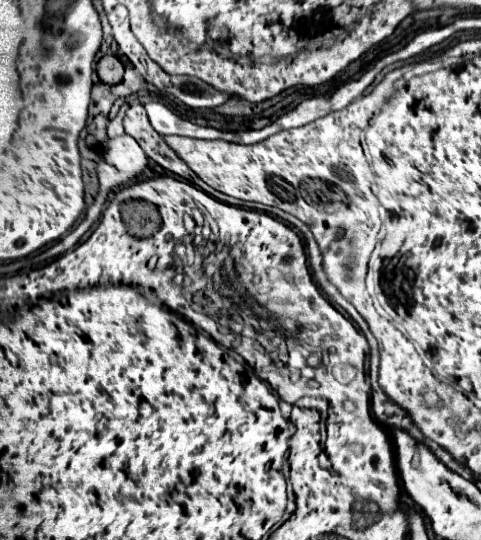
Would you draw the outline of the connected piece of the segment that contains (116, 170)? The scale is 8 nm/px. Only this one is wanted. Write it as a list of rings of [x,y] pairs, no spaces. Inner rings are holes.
[[[124,134],[120,138],[110,138],[108,144],[104,144],[102,162],[96,168],[100,190],[98,190],[94,204],[88,208],[88,210],[96,210],[96,214],[86,214],[86,218],[80,222],[80,226],[84,226],[88,230],[94,224],[94,220],[100,218],[108,192],[116,186],[130,182],[138,174],[142,174],[142,170],[146,166],[148,166],[148,158],[144,156],[144,150],[140,148],[140,144],[136,144],[136,140],[132,140],[132,136]],[[90,216],[96,216],[96,218],[90,218]]]

